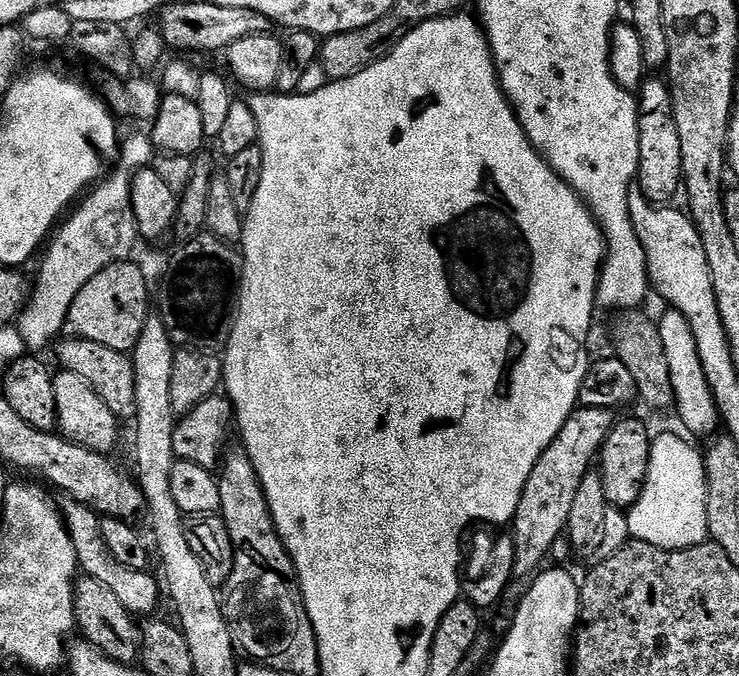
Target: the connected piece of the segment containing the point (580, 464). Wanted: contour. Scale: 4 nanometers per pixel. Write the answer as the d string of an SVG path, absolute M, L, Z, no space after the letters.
M577 407L576 411L570 414L570 418L566 418L562 430L558 430L554 442L546 446L534 470L530 470L530 478L522 490L518 510L510 525L510 535L514 542L513 577L535 577L541 571L548 551L555 546L556 539L565 535L574 493L578 486L582 486L582 478L586 478L586 474L593 467L613 423L613 413L607 408Z

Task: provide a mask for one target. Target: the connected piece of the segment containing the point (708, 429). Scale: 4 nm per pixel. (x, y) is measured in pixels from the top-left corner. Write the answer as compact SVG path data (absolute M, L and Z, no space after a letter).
M675 310L665 313L664 317L659 317L658 327L662 350L666 350L666 366L670 366L670 386L674 388L676 399L674 412L680 415L685 433L693 432L696 436L704 436L703 438L711 437L717 431L721 418L716 410L714 394L706 382L706 370L702 370L702 358L698 358L698 342L694 342L690 322L686 322L684 315Z

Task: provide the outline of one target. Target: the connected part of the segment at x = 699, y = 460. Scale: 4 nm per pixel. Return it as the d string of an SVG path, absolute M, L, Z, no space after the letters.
M664 432L652 441L650 462L640 501L627 509L628 535L673 552L709 539L706 522L706 470L701 449L691 448L683 435Z

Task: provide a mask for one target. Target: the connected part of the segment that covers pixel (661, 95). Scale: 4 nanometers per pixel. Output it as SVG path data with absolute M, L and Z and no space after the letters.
M645 79L638 91L639 111L638 130L640 131L640 166L638 183L642 186L644 197L657 206L667 205L682 188L684 175L682 174L682 142L678 139L678 126L674 122L674 110L672 109L672 93L669 85L663 79Z

